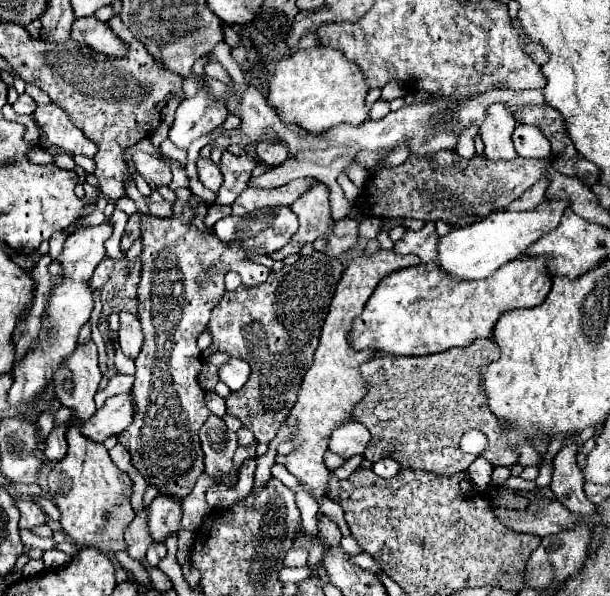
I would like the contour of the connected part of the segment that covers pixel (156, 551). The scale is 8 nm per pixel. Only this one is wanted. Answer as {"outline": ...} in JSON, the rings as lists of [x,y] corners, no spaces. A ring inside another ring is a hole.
{"outline":[[[152,543],[148,547],[148,553],[146,553],[146,561],[152,565],[152,567],[158,567],[158,563],[166,557],[166,545],[156,545]]]}

